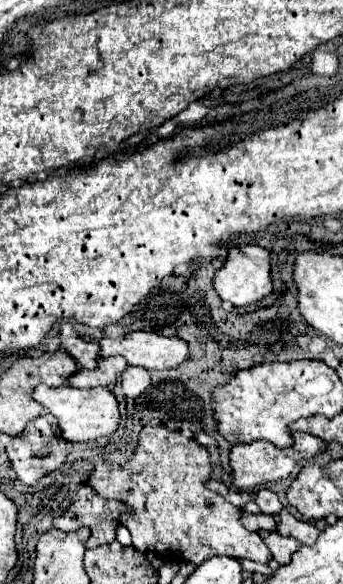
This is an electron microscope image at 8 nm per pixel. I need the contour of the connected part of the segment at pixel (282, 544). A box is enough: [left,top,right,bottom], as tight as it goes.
[260,530,302,566]

